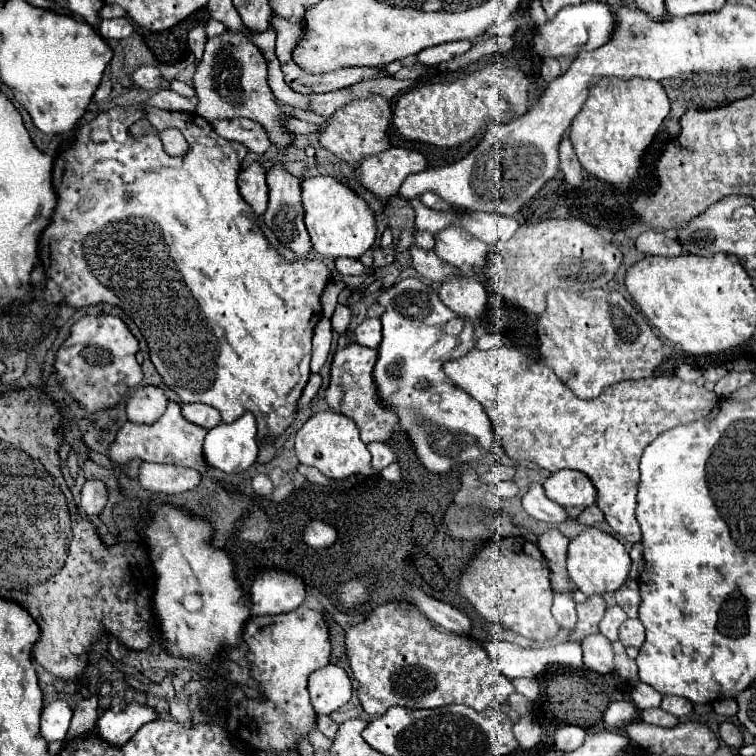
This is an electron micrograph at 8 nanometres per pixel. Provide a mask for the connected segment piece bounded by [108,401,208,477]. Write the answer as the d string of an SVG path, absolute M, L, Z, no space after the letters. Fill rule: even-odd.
M170 401L166 413L152 425L134 425L134 423L128 421L118 431L116 441L110 445L108 457L114 463L126 463L130 459L138 457L142 461L152 461L152 463L190 467L190 469L196 469L204 477L206 471L208 471L208 463L204 461L204 451L202 451L206 433L208 433L208 429L202 429L194 423L188 423L180 413L180 405Z

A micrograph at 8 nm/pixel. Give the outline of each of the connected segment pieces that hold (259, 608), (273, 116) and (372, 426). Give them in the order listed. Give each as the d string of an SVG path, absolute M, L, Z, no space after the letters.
M266 569L254 575L250 587L252 615L278 615L294 611L304 601L304 583L300 577L278 569Z
M224 31L218 37L208 37L204 57L198 63L194 75L194 89L196 97L200 99L196 113L206 121L228 119L228 115L252 119L268 131L270 139L274 139L278 147L288 147L292 143L292 135L286 135L280 127L280 121L286 115L274 103L274 95L266 83L266 77L266 61L258 47L252 45L252 41L246 35Z
M350 343L344 349L338 349L334 355L332 367L330 367L330 385L326 389L328 407L336 413L342 413L342 415L354 419L354 423L360 429L360 437L366 445L372 441L388 443L390 435L398 427L398 413L394 409L386 407L378 399L378 387L372 379L376 361L378 361L378 351L362 347L358 343Z

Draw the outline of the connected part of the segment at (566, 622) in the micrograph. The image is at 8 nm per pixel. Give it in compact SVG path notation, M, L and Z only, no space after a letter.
M554 595L554 605L551 611L561 628L575 628L576 624L576 603L570 595Z

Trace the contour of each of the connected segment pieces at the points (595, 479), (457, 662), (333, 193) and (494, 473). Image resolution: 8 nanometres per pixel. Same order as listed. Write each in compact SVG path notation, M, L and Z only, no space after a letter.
M494 347L490 351L470 349L464 357L452 359L442 365L448 379L472 395L490 415L496 437L502 441L506 455L514 461L534 461L538 467L548 469L550 473L560 469L578 469L586 473L596 491L598 499L596 505L606 517L606 523L626 541L640 543L640 527L634 517L636 509L636 493L638 493L638 479L640 479L640 457L648 443L652 443L660 433L690 423L696 419L706 417L718 403L718 395L714 391L706 391L696 383L684 383L678 377L646 377L638 381L622 381L610 389L606 389L600 397L584 401L578 399L548 367L542 363L524 359L522 353L510 347Z
M406 601L386 603L376 607L364 621L346 627L346 653L354 679L358 681L358 699L370 717L380 717L386 709L402 705L408 709L434 709L444 705L466 705L476 711L502 709L514 693L512 681L498 671L498 663L490 659L486 647L468 635L442 631Z
M306 177L302 179L302 205L304 205L304 219L306 219L306 229L310 233L312 239L312 247L316 253L324 255L324 257L352 257L358 259L364 255L364 251L368 251L376 239L376 221L374 221L374 213L372 209L366 205L366 201L362 197L358 197L352 189L344 187L342 183L338 183L334 177Z
M494 465L486 475L480 477L480 481L488 483L488 485L494 485L498 481L506 481L506 479L512 479L516 473L514 467L508 467L508 465Z

